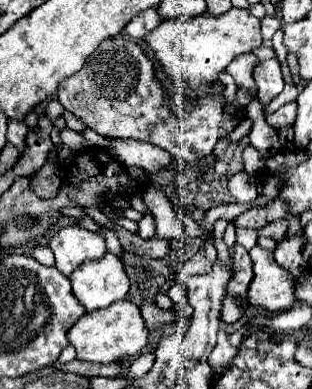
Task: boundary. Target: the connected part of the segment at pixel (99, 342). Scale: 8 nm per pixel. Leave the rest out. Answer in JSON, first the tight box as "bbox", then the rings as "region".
{"bbox":[68,300,148,364],"region":[[[118,300],[108,308],[86,312],[68,330],[68,340],[76,348],[78,360],[110,364],[110,362],[118,362],[122,356],[138,356],[138,352],[148,344],[148,328],[136,304],[128,300]]]}

